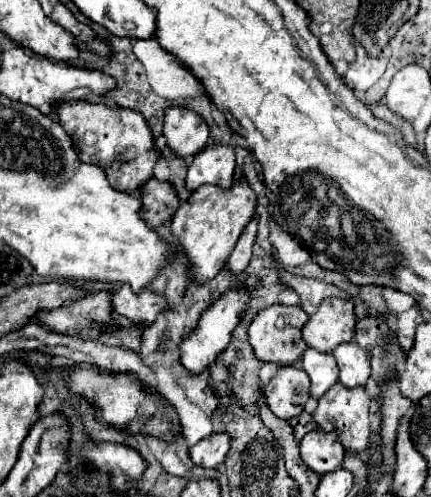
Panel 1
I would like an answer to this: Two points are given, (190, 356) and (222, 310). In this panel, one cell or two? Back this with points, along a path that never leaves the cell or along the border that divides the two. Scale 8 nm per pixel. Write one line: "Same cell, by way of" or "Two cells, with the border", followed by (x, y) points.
Same cell, by way of (213, 336)

